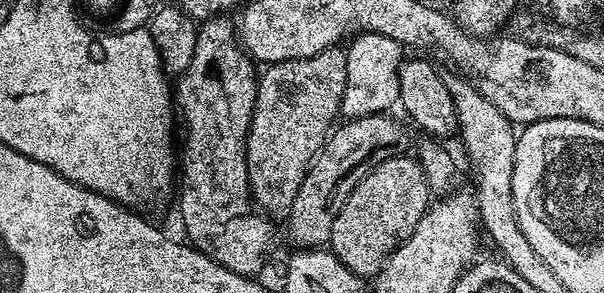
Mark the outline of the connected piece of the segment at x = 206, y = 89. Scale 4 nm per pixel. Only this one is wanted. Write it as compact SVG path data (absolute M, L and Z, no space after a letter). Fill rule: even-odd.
M213 17L199 24L194 57L190 57L187 71L174 83L174 103L179 118L180 115L184 118L184 147L182 143L182 154L178 159L178 195L180 191L180 219L188 234L187 242L226 269L249 277L259 276L268 254L276 247L276 227L272 224L275 222L264 213L248 215L254 204L248 184L246 149L248 133L252 129L252 114L256 108L257 78L257 64L241 47L237 24L233 20L231 23L228 17Z

